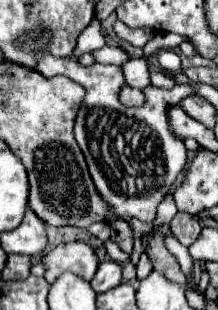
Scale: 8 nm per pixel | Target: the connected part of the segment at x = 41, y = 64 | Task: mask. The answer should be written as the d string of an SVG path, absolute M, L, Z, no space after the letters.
M92 20L90 26L78 36L74 54L66 58L58 58L46 52L50 38L52 34L48 32L28 30L20 36L20 46L28 48L36 56L36 70L42 76L60 74L78 82L86 90L86 96L76 116L74 134L78 146L86 156L94 186L100 198L108 204L108 214L118 214L118 218L126 222L136 218L140 222L152 224L158 204L166 198L178 174L184 172L188 160L184 142L172 138L172 132L168 130L168 118L164 114L164 108L168 104L178 104L184 96L192 95L192 87L176 84L174 88L166 90L150 84L144 88L144 104L128 108L120 102L120 90L126 86L126 78L120 66L82 66L78 62L82 51L92 51L106 45L98 20Z

